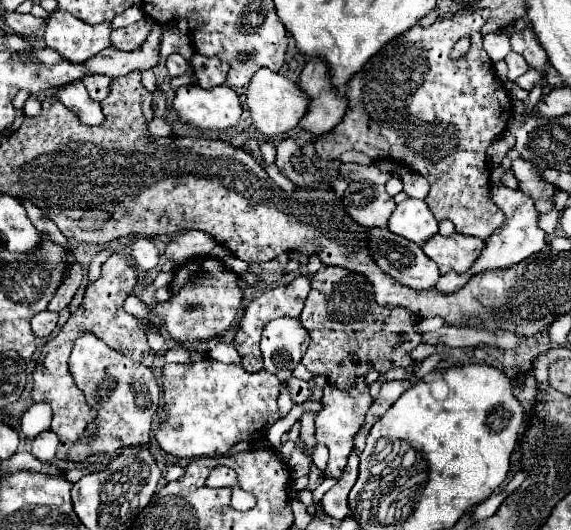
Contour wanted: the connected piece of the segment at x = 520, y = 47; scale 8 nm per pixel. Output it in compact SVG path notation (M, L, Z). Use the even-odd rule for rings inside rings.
M525 28L523 32L511 34L511 46L517 54L521 54L531 68L537 68L545 72L547 66L547 54L543 54L543 48L539 42L535 42L535 32L531 28Z

